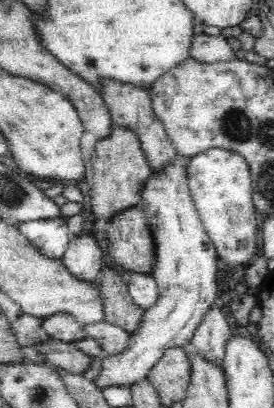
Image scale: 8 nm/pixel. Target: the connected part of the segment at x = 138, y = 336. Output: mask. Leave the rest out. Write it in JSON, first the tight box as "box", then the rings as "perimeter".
{"box":[93,155,220,389],"perimeter":[[[177,155],[163,171],[152,171],[140,202],[136,204],[149,221],[155,245],[155,261],[151,274],[157,281],[158,299],[141,318],[141,324],[129,337],[124,351],[115,356],[104,355],[102,369],[93,381],[99,389],[111,386],[129,387],[147,379],[149,371],[168,348],[185,347],[196,333],[208,310],[219,296],[215,274],[220,260],[195,209],[186,178],[188,156]]]}

